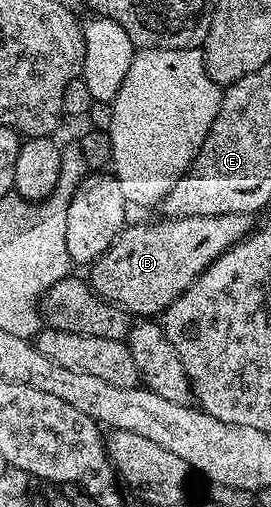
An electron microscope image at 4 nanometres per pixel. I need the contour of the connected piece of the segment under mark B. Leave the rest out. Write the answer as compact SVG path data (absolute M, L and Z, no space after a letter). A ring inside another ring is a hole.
M232 212L218 216L174 216L172 218L157 218L154 224L130 223L122 232L121 237L111 245L104 254L91 265L91 273L87 280L94 291L105 301L116 304L137 318L157 318L170 308L186 290L194 284L231 246L239 243L244 236L249 235L255 227L255 216L251 212Z

